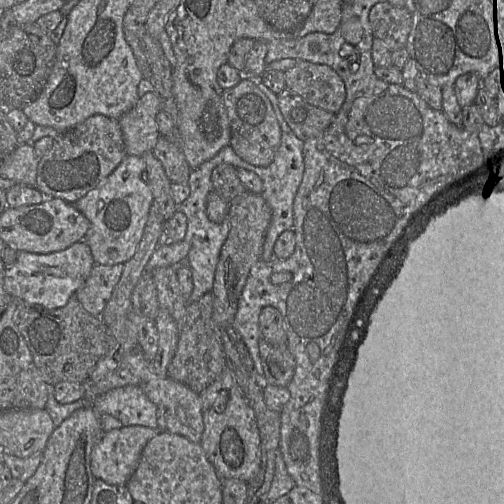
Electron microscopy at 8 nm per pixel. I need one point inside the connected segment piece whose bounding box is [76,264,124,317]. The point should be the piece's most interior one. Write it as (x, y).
(94, 295)

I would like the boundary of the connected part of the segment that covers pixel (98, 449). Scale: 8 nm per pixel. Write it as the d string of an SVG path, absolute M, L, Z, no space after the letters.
M123 426L103 433L92 451L91 471L94 478L110 485L127 485L135 472L145 445L155 437L160 429L144 426Z

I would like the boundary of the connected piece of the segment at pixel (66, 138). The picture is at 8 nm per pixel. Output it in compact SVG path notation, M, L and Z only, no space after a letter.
M96 114L57 133L52 148L39 159L35 187L46 198L75 203L101 185L127 155L119 120Z

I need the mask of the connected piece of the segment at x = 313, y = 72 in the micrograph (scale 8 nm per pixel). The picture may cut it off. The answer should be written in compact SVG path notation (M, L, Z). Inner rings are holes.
M297 60L284 77L286 89L313 106L337 113L345 101L345 84L328 65Z

